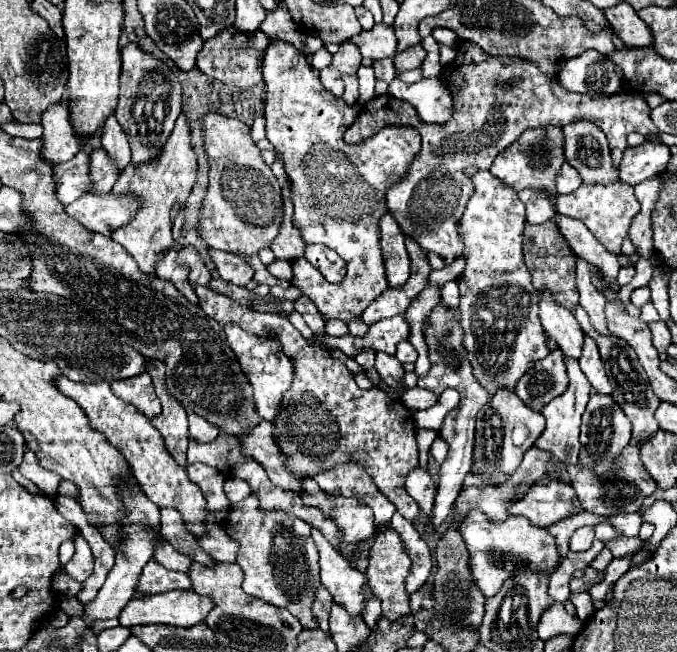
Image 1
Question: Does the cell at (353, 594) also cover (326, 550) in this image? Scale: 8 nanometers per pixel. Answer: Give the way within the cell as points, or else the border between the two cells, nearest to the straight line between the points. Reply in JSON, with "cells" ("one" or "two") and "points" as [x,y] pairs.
{"cells":"one","points":[[335,573]]}

